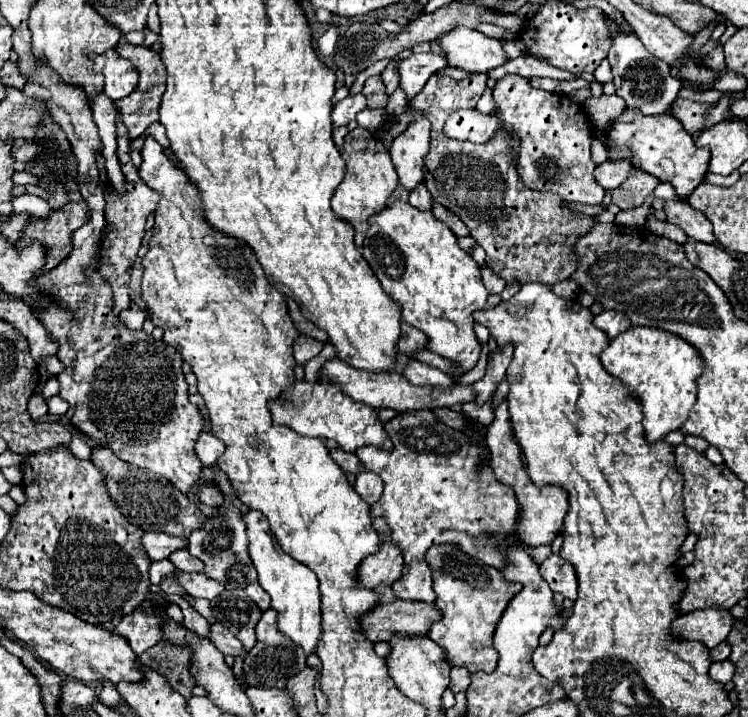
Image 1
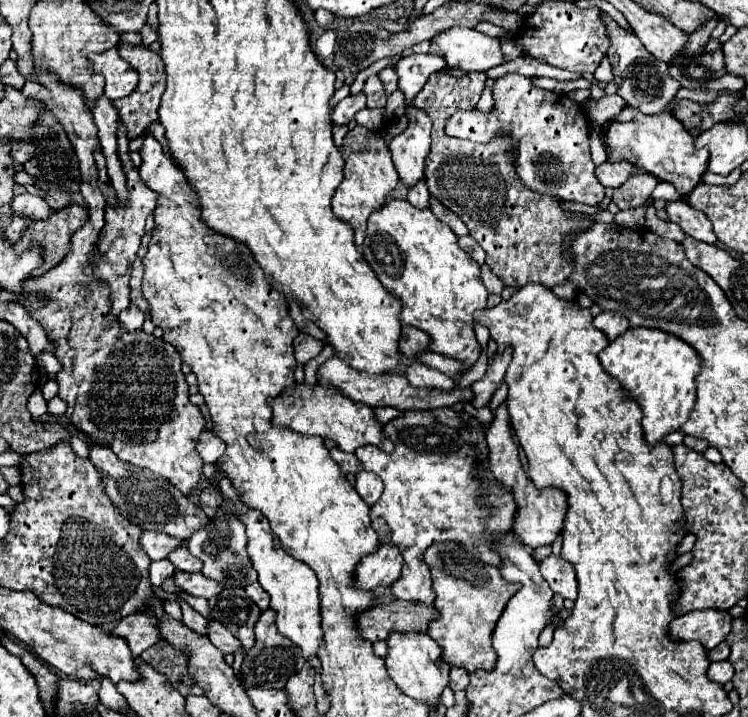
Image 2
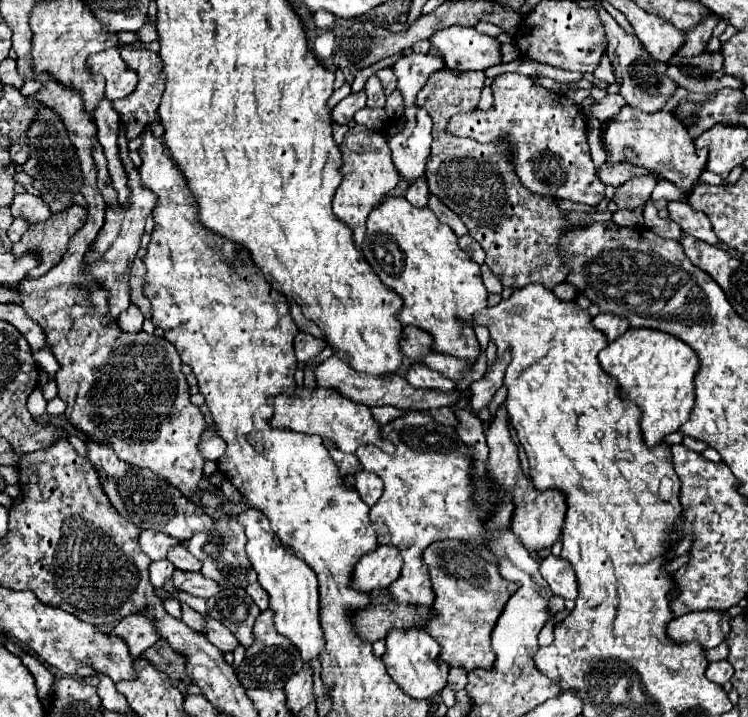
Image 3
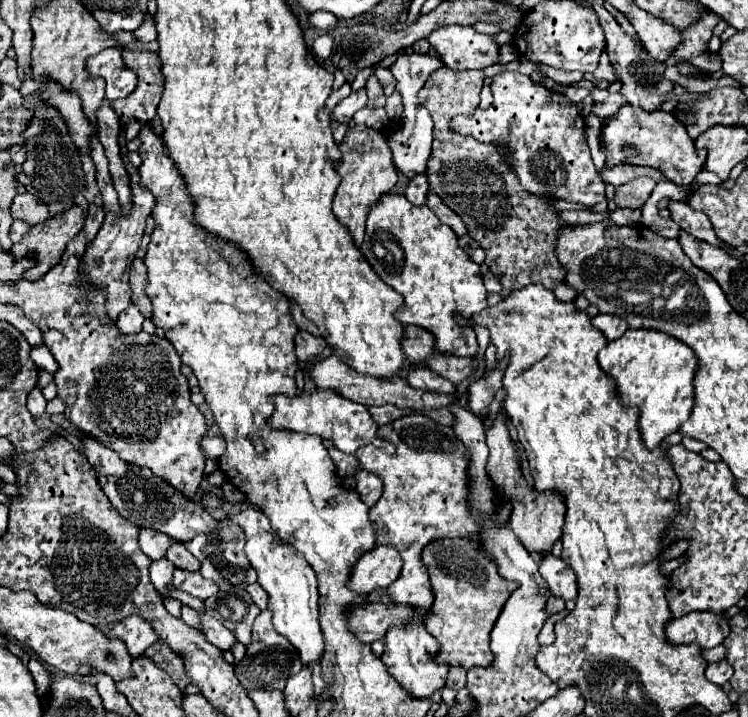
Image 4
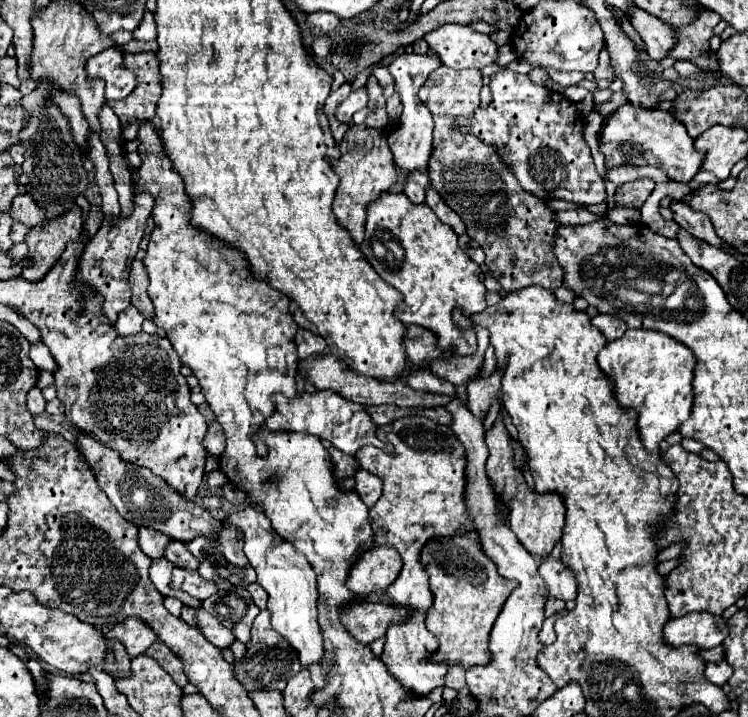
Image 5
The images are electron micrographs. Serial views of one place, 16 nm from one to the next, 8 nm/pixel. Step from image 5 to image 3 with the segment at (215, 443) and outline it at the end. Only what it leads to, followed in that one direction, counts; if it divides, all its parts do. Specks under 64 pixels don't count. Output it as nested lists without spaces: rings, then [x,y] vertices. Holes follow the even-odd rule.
[[[216,426],[208,428],[200,440],[200,452],[206,460],[218,460],[224,454],[224,440],[220,440],[220,436],[216,434]]]

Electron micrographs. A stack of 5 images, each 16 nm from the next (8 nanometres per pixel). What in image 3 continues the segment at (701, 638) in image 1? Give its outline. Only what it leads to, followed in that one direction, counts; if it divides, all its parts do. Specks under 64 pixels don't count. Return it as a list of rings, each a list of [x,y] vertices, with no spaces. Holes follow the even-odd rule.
[[[690,612],[686,616],[674,618],[666,634],[674,644],[698,642],[704,650],[718,646],[730,632],[730,616],[726,612]]]

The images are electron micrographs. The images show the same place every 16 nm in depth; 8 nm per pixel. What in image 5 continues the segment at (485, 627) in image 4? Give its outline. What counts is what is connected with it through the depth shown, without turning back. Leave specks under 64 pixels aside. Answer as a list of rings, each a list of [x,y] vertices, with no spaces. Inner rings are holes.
[[[474,532],[428,540],[420,552],[420,562],[430,576],[430,590],[434,594],[434,604],[426,618],[426,628],[438,638],[438,650],[432,654],[432,662],[460,664],[464,668],[486,664],[490,660],[488,636],[492,624],[518,582],[506,580],[496,572],[494,562],[482,552]]]

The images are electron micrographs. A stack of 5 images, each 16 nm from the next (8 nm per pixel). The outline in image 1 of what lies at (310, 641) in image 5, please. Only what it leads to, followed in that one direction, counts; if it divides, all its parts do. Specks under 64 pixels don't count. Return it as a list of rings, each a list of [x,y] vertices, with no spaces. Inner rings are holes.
[[[248,510],[242,514],[242,520],[246,524],[248,534],[248,554],[252,558],[252,564],[258,572],[260,586],[270,594],[272,602],[270,608],[278,612],[278,628],[284,636],[288,636],[292,642],[296,642],[306,656],[316,654],[320,646],[320,592],[318,592],[318,578],[316,574],[306,566],[294,560],[292,556],[284,554],[276,536],[272,536],[272,530],[268,528],[268,520],[264,520],[264,514],[258,510]]]

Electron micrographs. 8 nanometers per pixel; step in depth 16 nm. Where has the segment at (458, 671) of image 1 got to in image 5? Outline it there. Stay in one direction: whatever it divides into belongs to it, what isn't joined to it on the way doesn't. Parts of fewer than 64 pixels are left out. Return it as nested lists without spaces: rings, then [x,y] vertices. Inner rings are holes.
[[[450,666],[446,678],[444,678],[444,686],[448,688],[454,688],[454,690],[462,690],[466,686],[466,680],[464,680],[464,668],[462,666]]]

